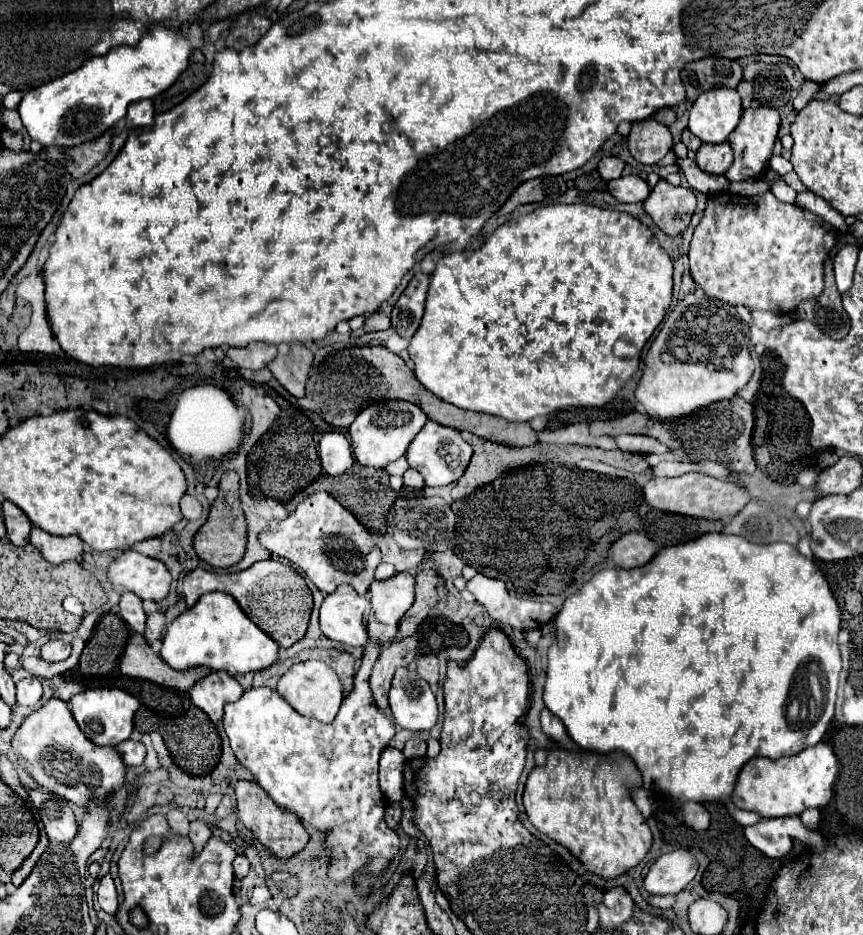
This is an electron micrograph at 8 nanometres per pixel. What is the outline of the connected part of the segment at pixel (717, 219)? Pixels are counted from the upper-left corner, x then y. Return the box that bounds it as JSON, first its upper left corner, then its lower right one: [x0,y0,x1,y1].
[689,191,837,313]

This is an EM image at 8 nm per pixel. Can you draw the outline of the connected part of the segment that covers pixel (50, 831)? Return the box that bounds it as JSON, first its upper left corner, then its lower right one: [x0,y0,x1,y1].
[27,787,77,843]

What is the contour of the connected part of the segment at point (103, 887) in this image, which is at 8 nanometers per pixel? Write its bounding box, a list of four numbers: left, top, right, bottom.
[97,875,119,915]

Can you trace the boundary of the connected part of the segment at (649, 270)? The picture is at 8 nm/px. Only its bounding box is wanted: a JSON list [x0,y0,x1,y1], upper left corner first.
[409,203,673,423]

